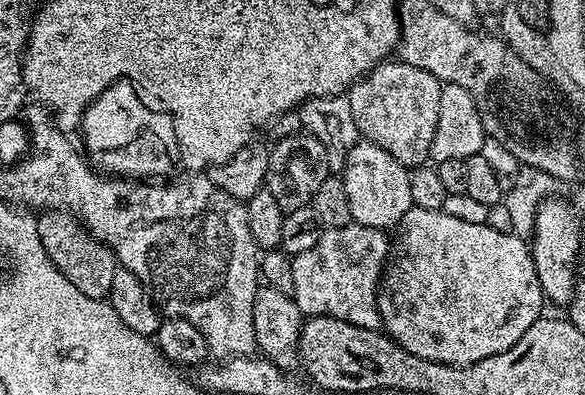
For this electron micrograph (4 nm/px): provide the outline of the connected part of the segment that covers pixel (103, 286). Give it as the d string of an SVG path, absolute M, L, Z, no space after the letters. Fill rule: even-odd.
M45 210L37 217L37 232L41 236L41 244L45 244L45 252L49 260L84 296L106 299L113 288L113 272L121 269L115 261L115 253L103 242L96 240L86 226L74 218L68 210Z

